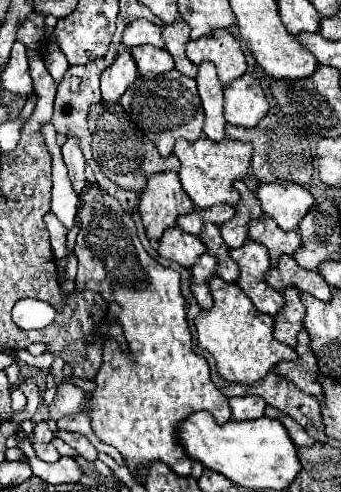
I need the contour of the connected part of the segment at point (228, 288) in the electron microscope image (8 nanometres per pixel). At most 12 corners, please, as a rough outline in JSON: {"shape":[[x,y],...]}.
{"shape":[[210,279],[198,347],[226,381],[256,383],[296,351],[236,283]]}

